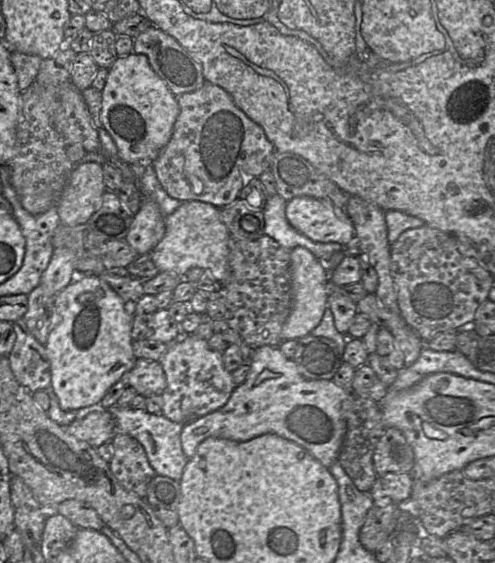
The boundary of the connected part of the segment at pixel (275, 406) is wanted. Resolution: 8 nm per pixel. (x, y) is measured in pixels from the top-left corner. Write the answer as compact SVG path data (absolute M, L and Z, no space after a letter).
M262 346L254 349L251 360L246 364L250 367L247 379L234 389L224 406L183 426L180 441L185 457L193 457L198 445L208 437L245 442L270 433L300 445L329 469L338 461L347 432L346 412L351 409L354 401L353 392L344 390L332 380L306 378L293 360L285 358L279 347Z

